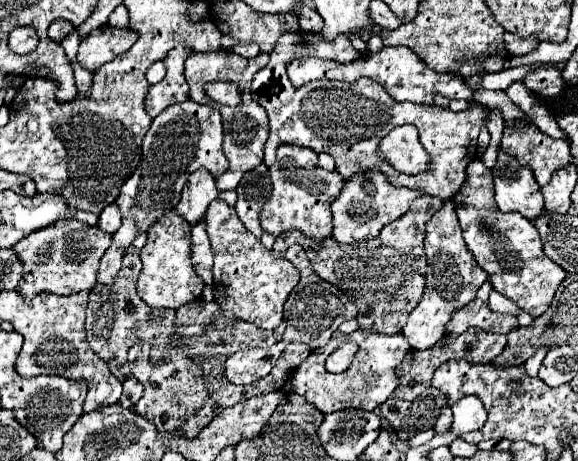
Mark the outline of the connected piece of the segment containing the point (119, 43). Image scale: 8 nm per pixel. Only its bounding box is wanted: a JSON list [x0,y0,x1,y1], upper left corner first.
[77,26,137,70]

